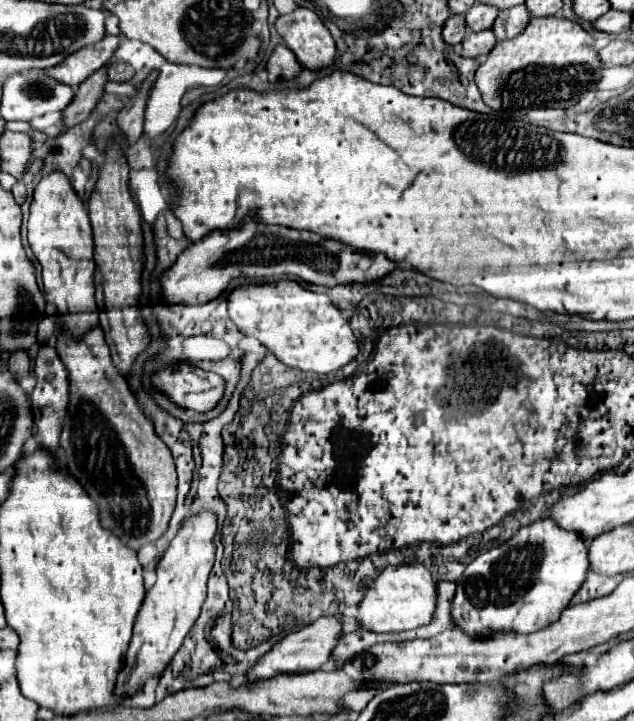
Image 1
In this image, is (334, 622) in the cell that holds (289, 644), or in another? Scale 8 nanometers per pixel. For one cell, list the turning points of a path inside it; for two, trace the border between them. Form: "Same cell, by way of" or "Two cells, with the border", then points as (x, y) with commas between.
Same cell, by way of (294, 641)

